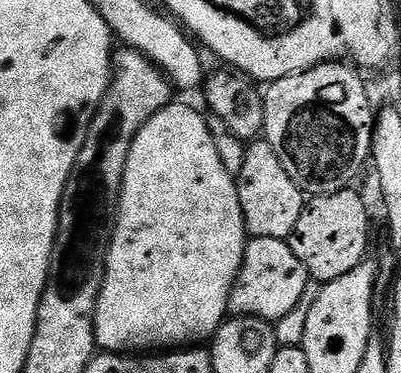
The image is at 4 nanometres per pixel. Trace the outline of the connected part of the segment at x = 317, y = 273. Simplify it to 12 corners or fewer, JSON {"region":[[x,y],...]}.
{"region":[[349,187],[305,204],[288,246],[316,283],[369,256],[368,205]]}

